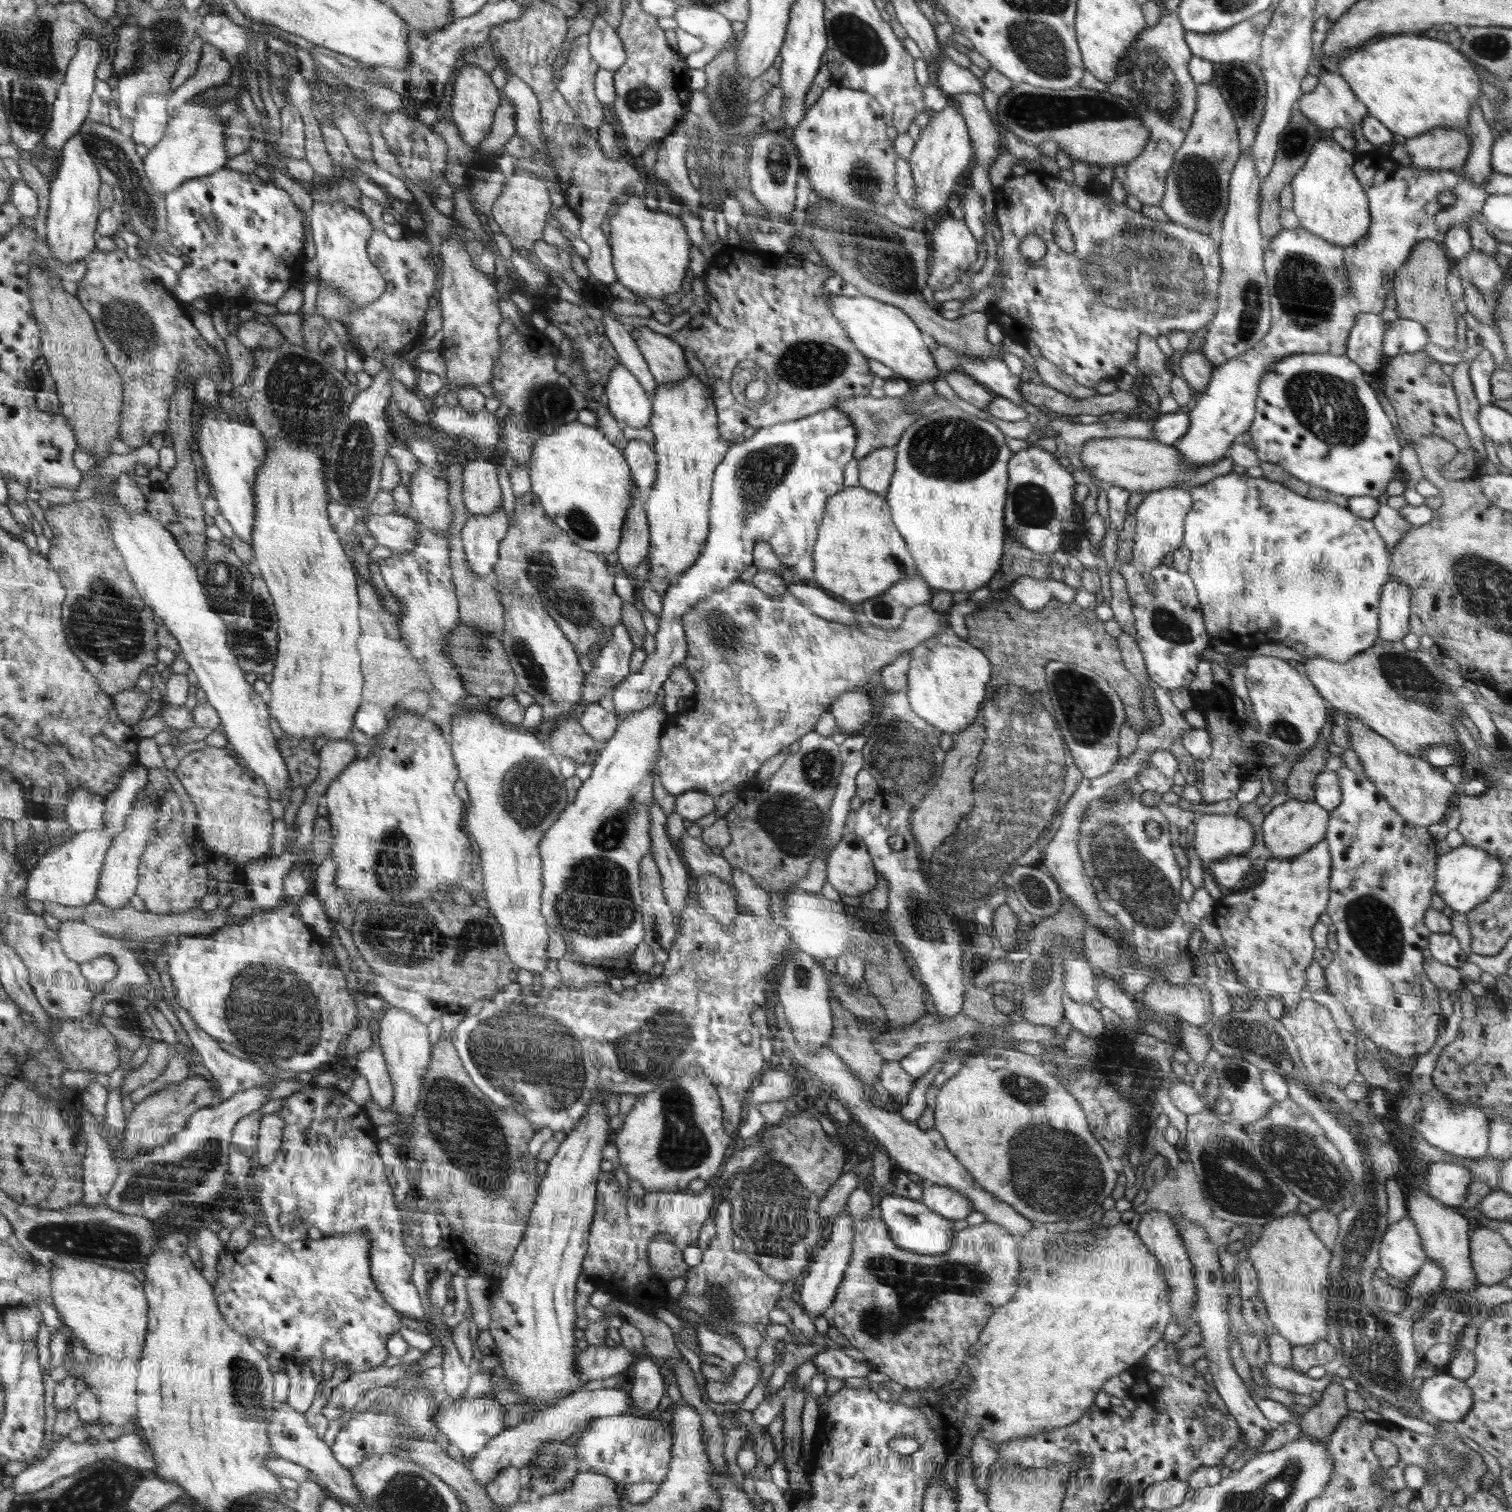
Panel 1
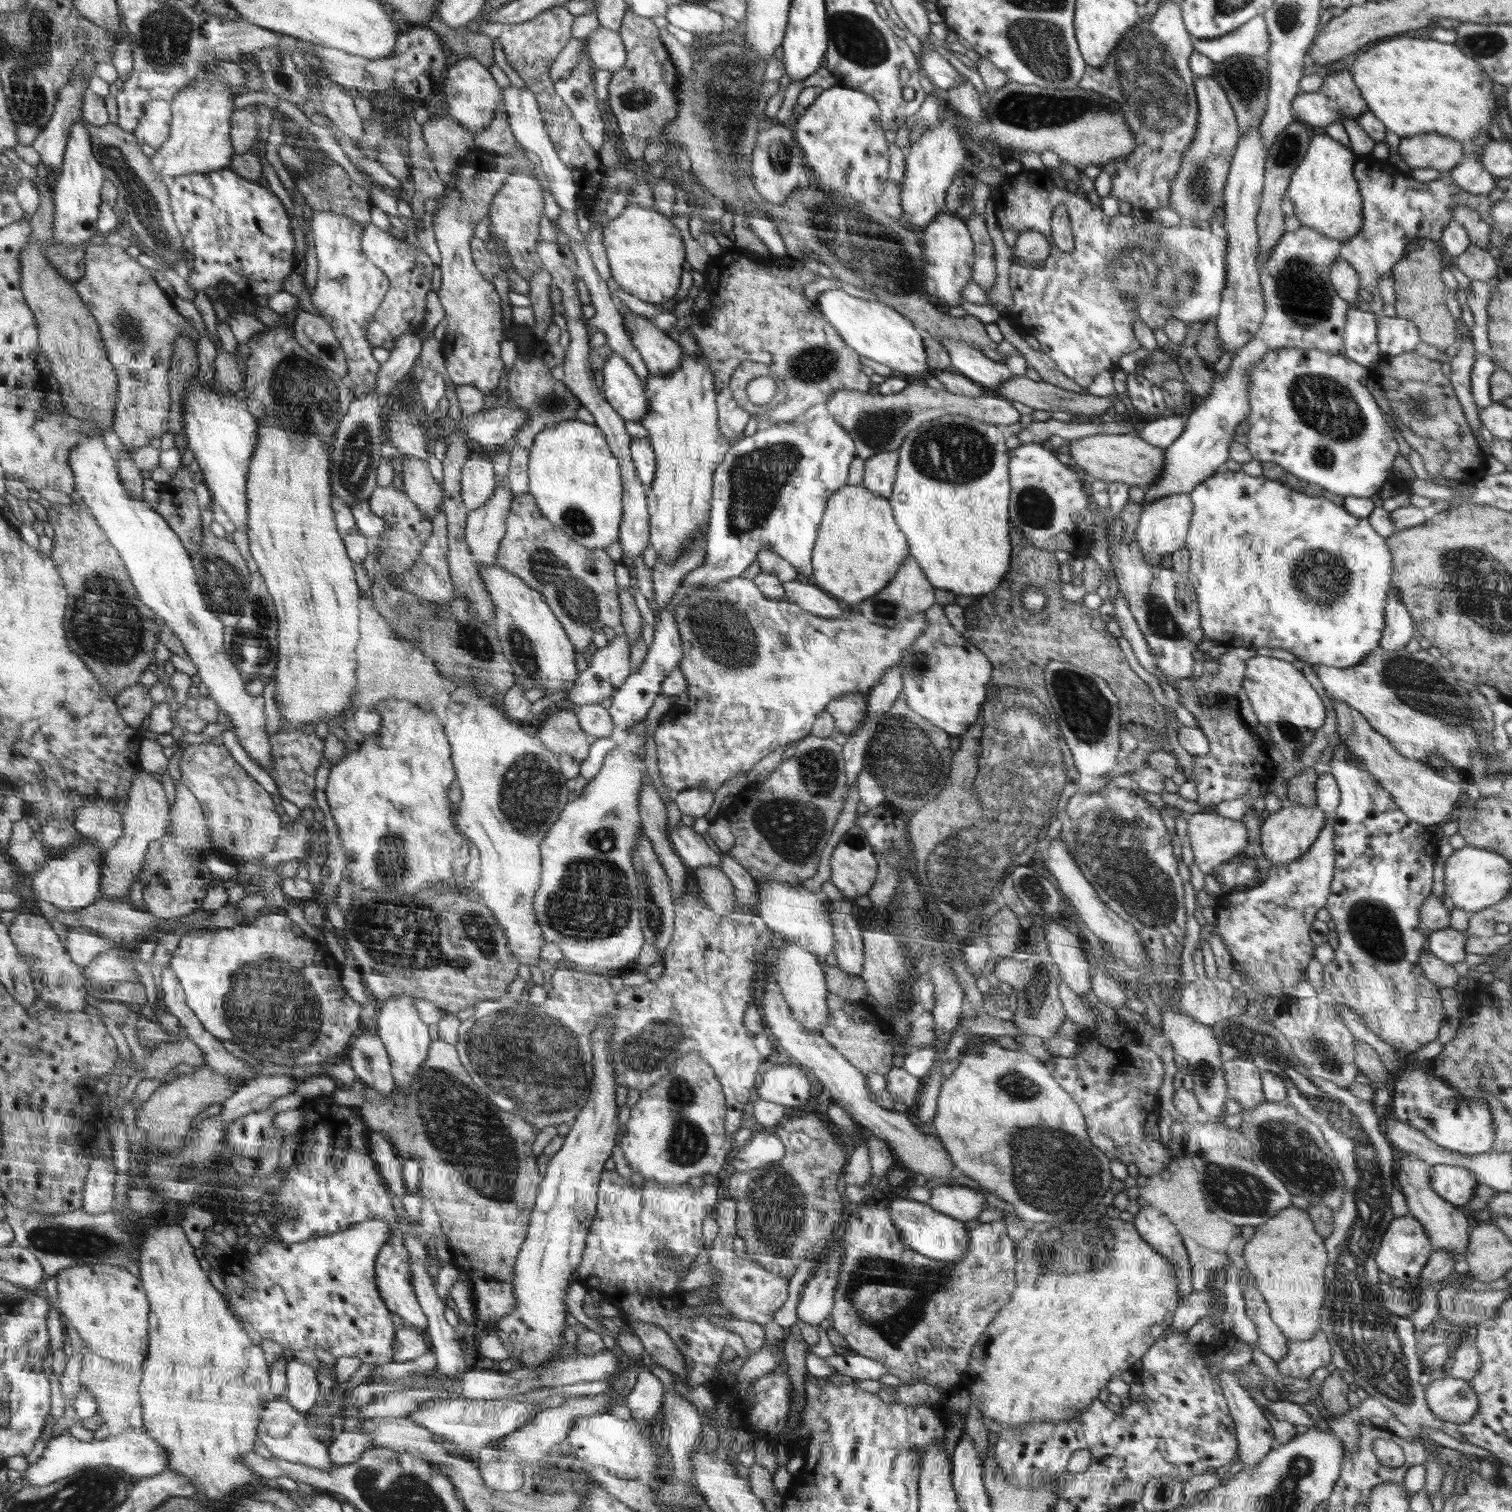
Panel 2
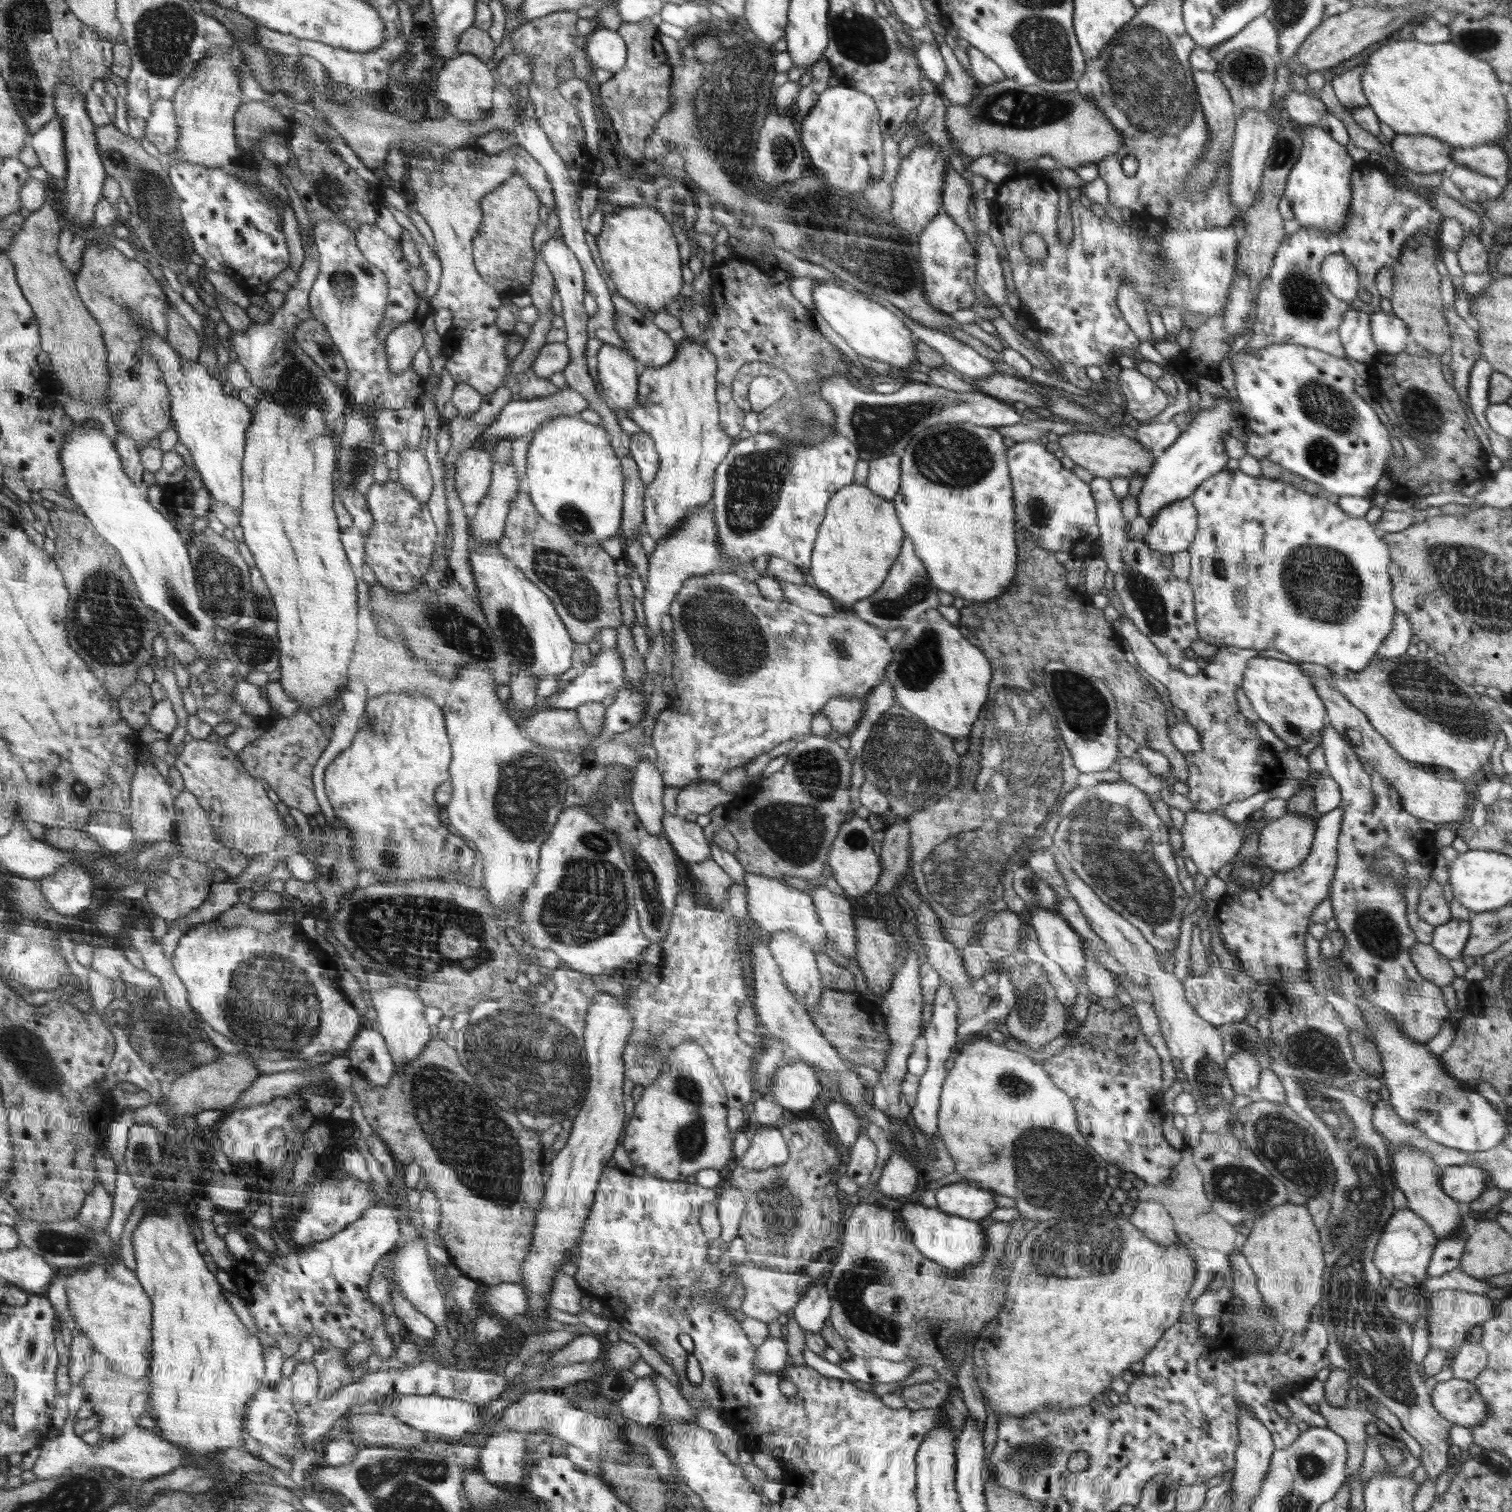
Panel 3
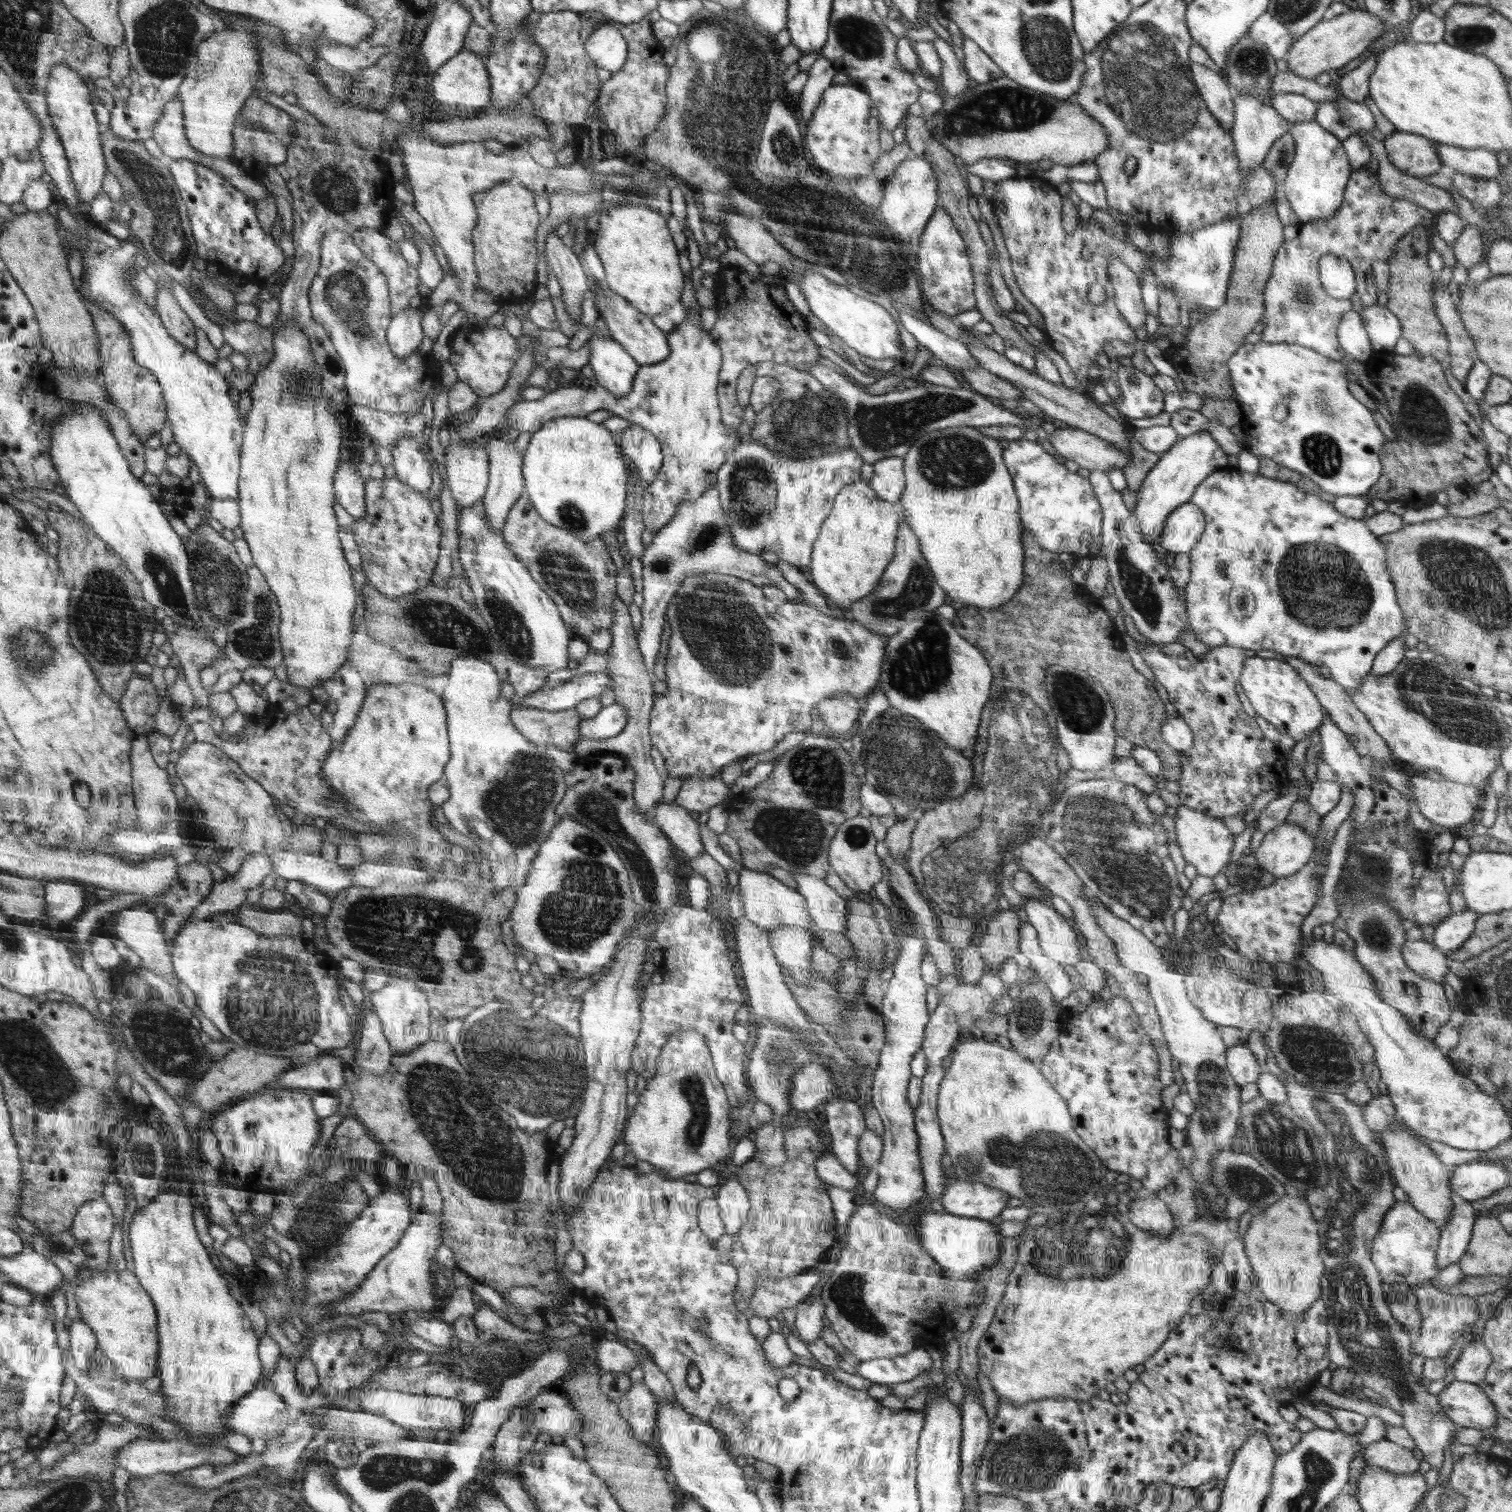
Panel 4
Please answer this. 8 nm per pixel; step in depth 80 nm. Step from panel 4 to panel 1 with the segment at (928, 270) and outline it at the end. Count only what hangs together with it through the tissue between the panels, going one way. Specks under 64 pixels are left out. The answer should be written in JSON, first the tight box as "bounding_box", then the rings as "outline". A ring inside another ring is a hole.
{"bounding_box":[929,217,978,290],"outline":[[[954,217],[946,218],[940,222],[932,224],[929,229],[933,238],[933,270],[930,272],[929,285],[932,290],[946,290],[954,286],[956,282],[965,280],[968,267],[977,259],[978,242],[967,225],[962,220]]]}

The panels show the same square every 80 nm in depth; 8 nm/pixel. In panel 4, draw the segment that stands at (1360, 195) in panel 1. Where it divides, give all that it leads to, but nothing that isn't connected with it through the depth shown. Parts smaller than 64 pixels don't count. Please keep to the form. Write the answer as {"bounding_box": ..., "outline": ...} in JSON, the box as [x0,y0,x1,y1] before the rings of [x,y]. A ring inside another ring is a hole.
{"bounding_box":[1281,120,1353,224],"outline":[[[1315,120],[1291,123],[1289,133],[1295,142],[1295,153],[1282,182],[1281,195],[1290,203],[1302,224],[1334,216],[1340,210],[1353,171],[1343,149],[1343,141],[1334,133],[1324,130]]]}

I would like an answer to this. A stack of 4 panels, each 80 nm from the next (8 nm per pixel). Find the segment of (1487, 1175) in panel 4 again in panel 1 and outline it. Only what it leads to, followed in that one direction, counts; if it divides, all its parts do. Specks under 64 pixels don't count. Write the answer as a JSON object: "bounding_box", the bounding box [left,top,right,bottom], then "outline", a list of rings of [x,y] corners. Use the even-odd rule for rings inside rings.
{"bounding_box":[1426,1162,1472,1208],"outline":[[[1448,1162],[1431,1163],[1426,1182],[1431,1197],[1451,1208],[1465,1205],[1468,1185],[1472,1181],[1469,1169],[1462,1164]]]}

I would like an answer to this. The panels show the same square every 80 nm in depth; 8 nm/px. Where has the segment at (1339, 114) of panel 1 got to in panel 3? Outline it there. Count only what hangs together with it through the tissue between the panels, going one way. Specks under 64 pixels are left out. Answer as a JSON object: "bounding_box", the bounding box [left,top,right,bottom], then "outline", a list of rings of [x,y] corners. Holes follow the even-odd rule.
{"bounding_box":[1283,66,1368,126],"outline":[[[1356,66],[1342,76],[1334,78],[1332,86],[1338,100],[1348,109],[1356,109],[1368,105],[1366,93],[1363,91],[1362,75],[1364,68]],[[1290,91],[1283,102],[1283,110],[1289,123],[1313,126],[1325,116],[1327,107],[1313,94]]]}

